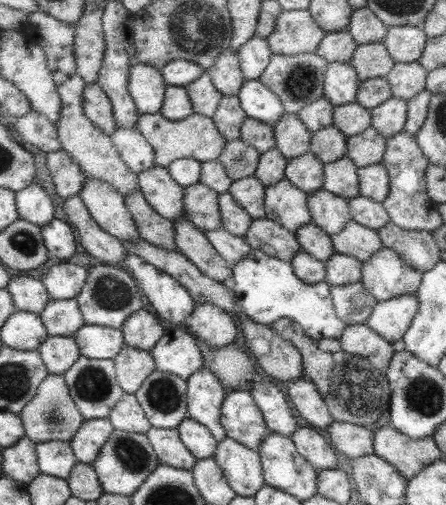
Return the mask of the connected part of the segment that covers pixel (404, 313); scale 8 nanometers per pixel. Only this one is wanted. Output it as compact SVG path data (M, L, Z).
M413 295L379 301L366 324L379 336L393 343L403 340L420 311L420 300Z

